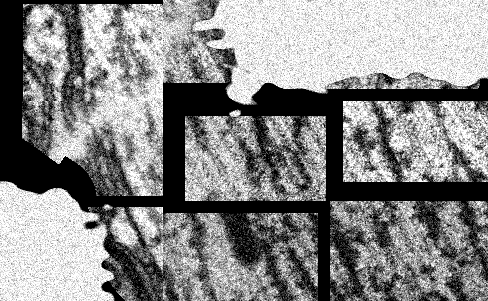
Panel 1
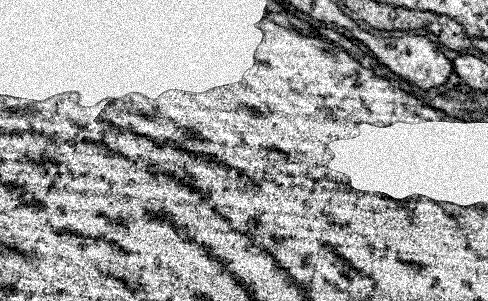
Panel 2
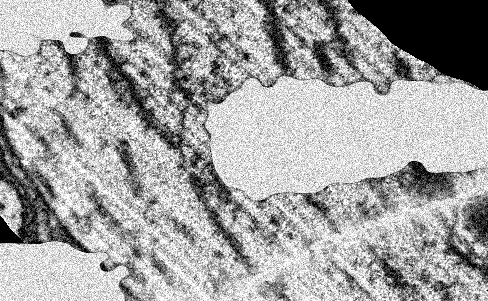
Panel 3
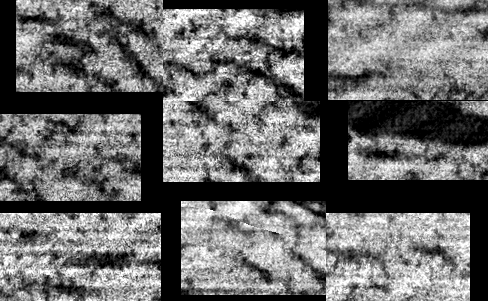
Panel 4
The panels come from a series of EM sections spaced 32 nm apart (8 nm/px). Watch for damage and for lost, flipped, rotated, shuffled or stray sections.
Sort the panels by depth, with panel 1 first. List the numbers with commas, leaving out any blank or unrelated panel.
1, 2, 3, 4

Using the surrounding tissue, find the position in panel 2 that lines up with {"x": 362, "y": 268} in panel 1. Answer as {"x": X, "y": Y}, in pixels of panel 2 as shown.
{"x": 1, "y": 195}

